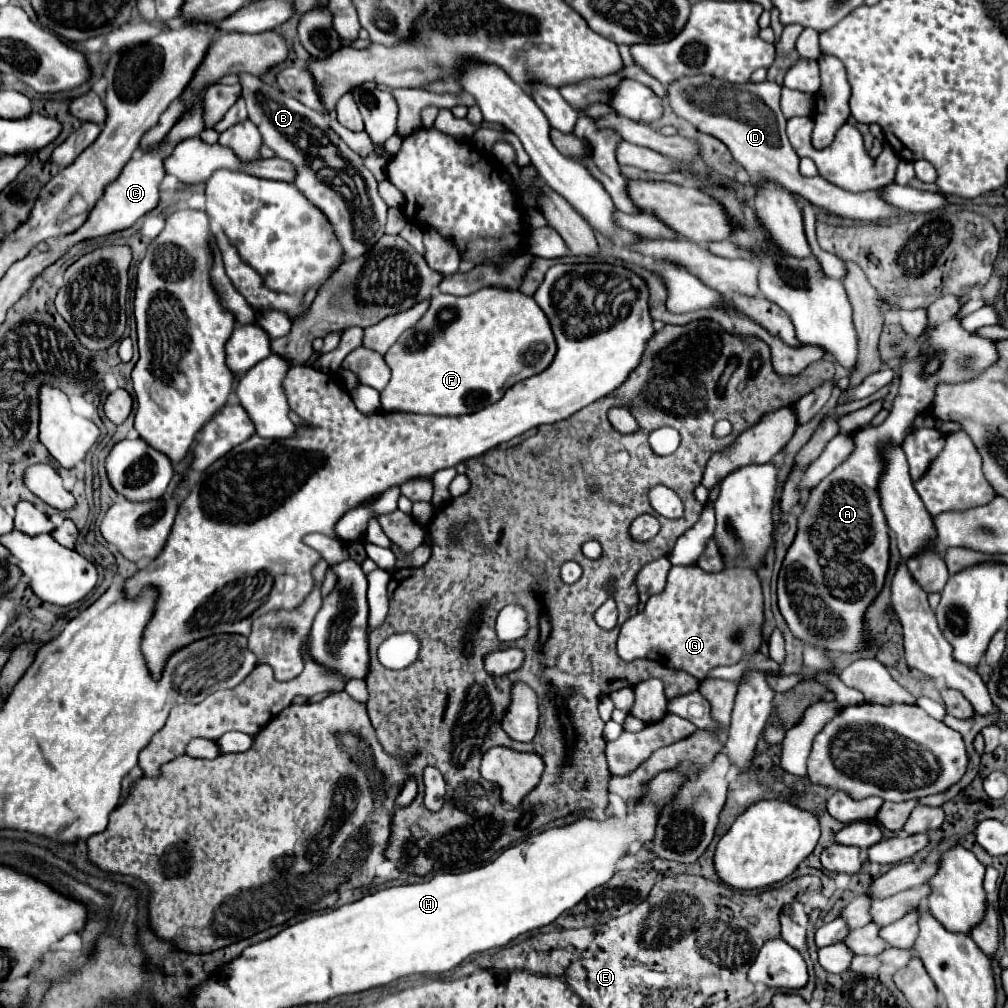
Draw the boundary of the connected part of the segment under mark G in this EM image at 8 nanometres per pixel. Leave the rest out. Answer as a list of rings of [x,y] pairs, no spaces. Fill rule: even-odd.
[[[673,566],[669,570],[667,586],[645,604],[645,610],[631,616],[619,632],[619,656],[627,662],[637,658],[651,658],[657,664],[685,670],[703,680],[713,668],[739,662],[745,654],[759,650],[763,628],[763,594],[755,570],[729,566],[723,572],[709,574],[699,566]]]

